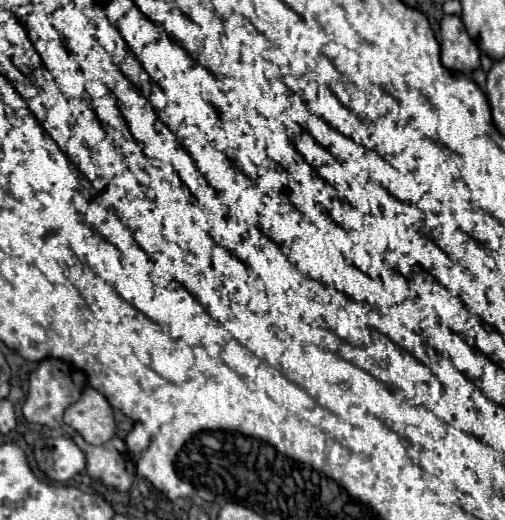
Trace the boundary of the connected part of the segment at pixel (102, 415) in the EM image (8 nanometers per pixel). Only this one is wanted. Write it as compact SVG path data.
M86 386L80 400L64 412L64 422L82 434L88 444L104 444L116 434L110 402L90 386Z

